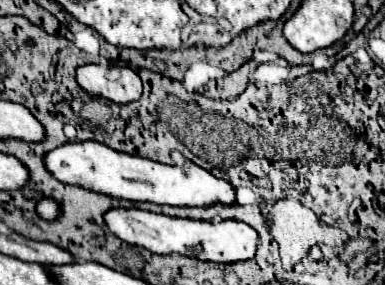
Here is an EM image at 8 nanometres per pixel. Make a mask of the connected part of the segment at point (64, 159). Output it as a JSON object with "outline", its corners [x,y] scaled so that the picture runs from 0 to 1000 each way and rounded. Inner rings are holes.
{"outline":[[[169,498],[143,526],[112,540],[117,589],[158,639],[195,646],[242,674],[283,681],[294,695],[325,695],[345,709],[403,709],[439,723],[548,723],[558,709],[610,716],[610,667],[595,639],[558,625],[538,596],[517,589],[496,561],[475,582],[434,582],[387,554],[304,533],[262,498]]]}

